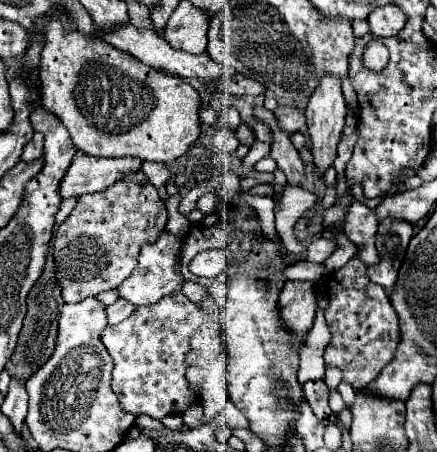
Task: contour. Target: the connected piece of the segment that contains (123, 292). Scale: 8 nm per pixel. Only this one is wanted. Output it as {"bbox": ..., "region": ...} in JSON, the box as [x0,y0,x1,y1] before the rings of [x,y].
{"bbox":[117,231,183,305],"region":[[[163,231],[161,237],[159,237],[159,241],[155,245],[145,245],[141,249],[137,267],[117,287],[119,297],[125,299],[125,301],[129,301],[129,303],[133,303],[133,305],[149,305],[149,303],[157,303],[165,295],[181,291],[183,277],[179,273],[179,251],[181,251],[181,239],[173,237],[169,231]]]}

